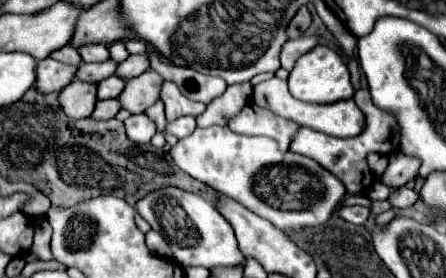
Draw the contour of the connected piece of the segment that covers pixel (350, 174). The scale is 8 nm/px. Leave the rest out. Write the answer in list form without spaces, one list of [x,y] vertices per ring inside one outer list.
[[[359,88],[353,96],[353,100],[359,104],[359,108],[363,110],[363,114],[367,116],[367,126],[359,136],[353,138],[335,138],[311,128],[299,128],[299,132],[295,134],[293,142],[291,142],[291,150],[303,156],[313,158],[315,162],[319,162],[323,168],[327,168],[331,174],[335,174],[347,188],[349,194],[363,194],[375,180],[369,164],[367,164],[367,156],[371,152],[377,154],[391,154],[397,152],[401,146],[401,136],[399,136],[399,124],[397,118],[391,112],[385,112],[381,108],[377,108],[371,102],[369,90],[367,88]]]

